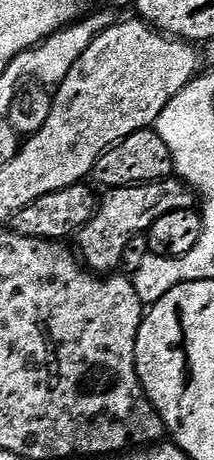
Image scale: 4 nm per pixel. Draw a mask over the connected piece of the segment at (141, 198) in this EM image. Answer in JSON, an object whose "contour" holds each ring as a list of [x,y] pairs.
{"contour":[[[170,176],[160,182],[151,182],[139,186],[126,186],[114,189],[106,198],[100,199],[97,213],[93,219],[79,231],[81,254],[84,265],[93,272],[113,272],[121,262],[129,241],[136,234],[144,235],[163,216],[172,210],[188,210],[194,205],[194,195],[187,189],[185,182]]]}

